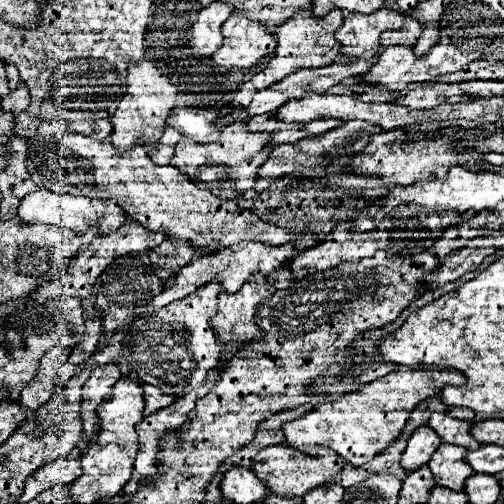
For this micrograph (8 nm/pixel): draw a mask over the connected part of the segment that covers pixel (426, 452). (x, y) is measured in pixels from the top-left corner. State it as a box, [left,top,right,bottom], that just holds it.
[401,426,441,470]

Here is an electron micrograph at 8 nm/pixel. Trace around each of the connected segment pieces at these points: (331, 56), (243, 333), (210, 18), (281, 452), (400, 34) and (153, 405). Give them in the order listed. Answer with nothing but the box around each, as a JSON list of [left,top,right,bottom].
[[249,10,339,90],[211,274,275,344],[185,2,231,58],[251,444,345,498],[381,16,421,46],[145,386,177,414]]

